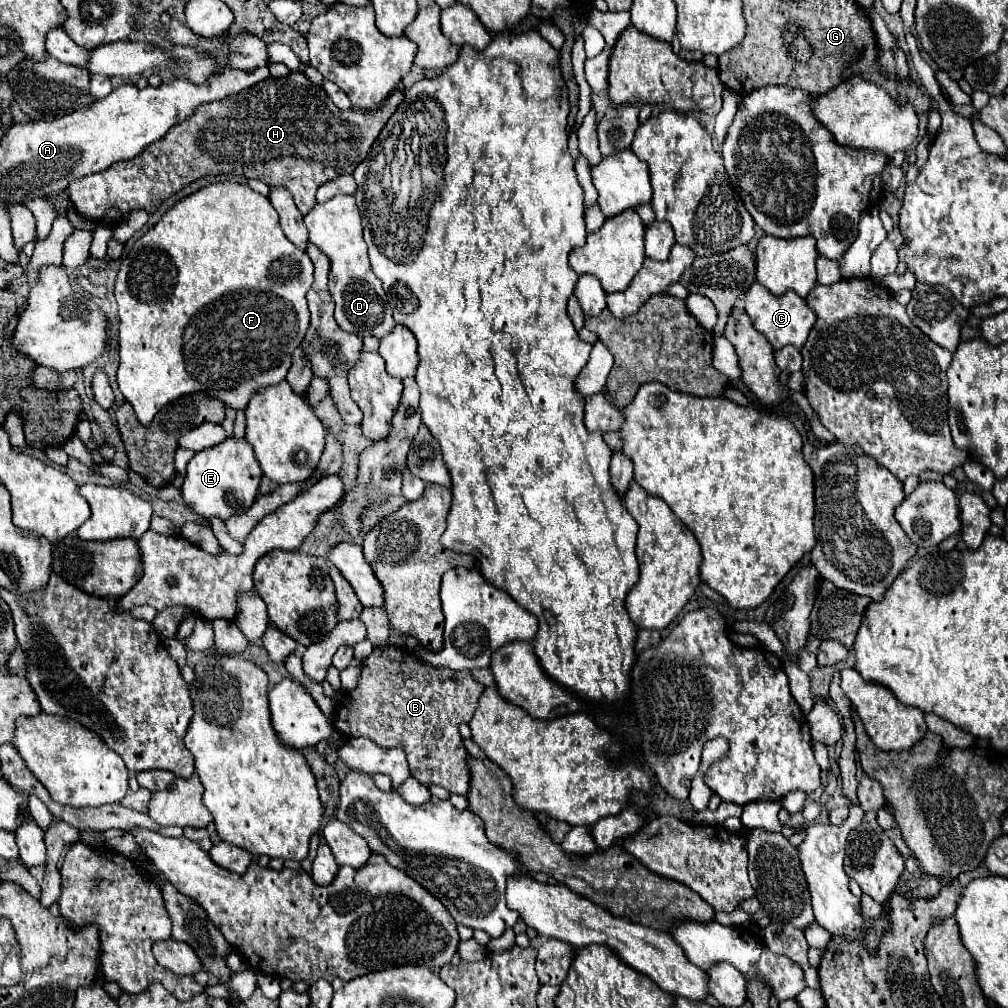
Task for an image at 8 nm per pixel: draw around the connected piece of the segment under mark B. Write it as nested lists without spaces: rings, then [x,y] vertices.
[[[380,646],[380,648],[374,648],[374,652],[362,662],[362,674],[360,674],[358,686],[354,692],[350,692],[350,702],[342,702],[346,708],[346,714],[336,712],[334,726],[346,738],[364,736],[386,750],[400,746],[406,752],[410,774],[416,780],[428,786],[438,784],[454,794],[468,794],[468,788],[470,788],[470,768],[466,764],[468,752],[464,748],[458,726],[462,722],[472,720],[482,692],[484,692],[484,686],[472,676],[470,670],[456,672],[456,670],[434,668],[398,646]]]

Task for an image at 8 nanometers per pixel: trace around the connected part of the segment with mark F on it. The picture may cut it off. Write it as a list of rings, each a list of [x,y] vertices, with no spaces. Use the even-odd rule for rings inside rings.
[[[214,182],[198,192],[190,194],[188,198],[176,202],[158,222],[152,226],[140,240],[134,242],[132,250],[126,254],[126,258],[120,264],[120,272],[116,276],[116,302],[118,302],[118,316],[120,316],[120,366],[118,366],[118,386],[124,394],[126,402],[134,406],[134,412],[138,420],[146,426],[154,418],[154,414],[174,398],[180,398],[182,394],[192,392],[204,392],[212,398],[224,402],[232,410],[244,410],[248,406],[250,396],[264,386],[278,384],[286,378],[286,372],[292,364],[292,352],[302,342],[308,324],[310,314],[306,306],[306,292],[312,286],[312,272],[314,266],[310,262],[310,256],[304,250],[298,250],[282,232],[278,214],[272,208],[270,200],[262,194],[254,192],[248,184],[236,184],[236,182]]]

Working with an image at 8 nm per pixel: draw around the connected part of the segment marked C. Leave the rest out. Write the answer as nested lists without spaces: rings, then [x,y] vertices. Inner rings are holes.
[[[754,282],[746,292],[746,314],[750,316],[754,328],[766,336],[766,340],[772,344],[774,350],[780,350],[782,346],[788,346],[788,344],[802,348],[810,328],[814,326],[814,312],[810,310],[810,306],[806,306],[804,298],[800,298],[792,290],[784,292],[782,296],[774,296],[760,282]]]

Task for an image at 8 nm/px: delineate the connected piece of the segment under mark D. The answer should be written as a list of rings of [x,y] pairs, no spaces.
[[[336,196],[324,204],[316,204],[306,216],[304,224],[310,232],[310,242],[320,248],[330,258],[328,272],[328,290],[336,302],[336,322],[342,330],[354,332],[356,336],[376,336],[382,338],[388,334],[396,322],[382,290],[380,280],[374,278],[368,260],[368,246],[362,238],[360,212],[356,208],[354,196]]]

